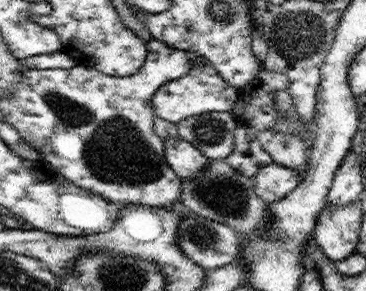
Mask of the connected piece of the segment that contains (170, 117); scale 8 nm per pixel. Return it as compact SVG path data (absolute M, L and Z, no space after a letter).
M194 53L188 55L194 63L194 68L190 68L190 72L186 72L186 76L163 84L152 97L155 116L177 124L182 119L203 112L231 111L238 99L237 89L226 84L226 80L218 74L218 71L204 56Z

